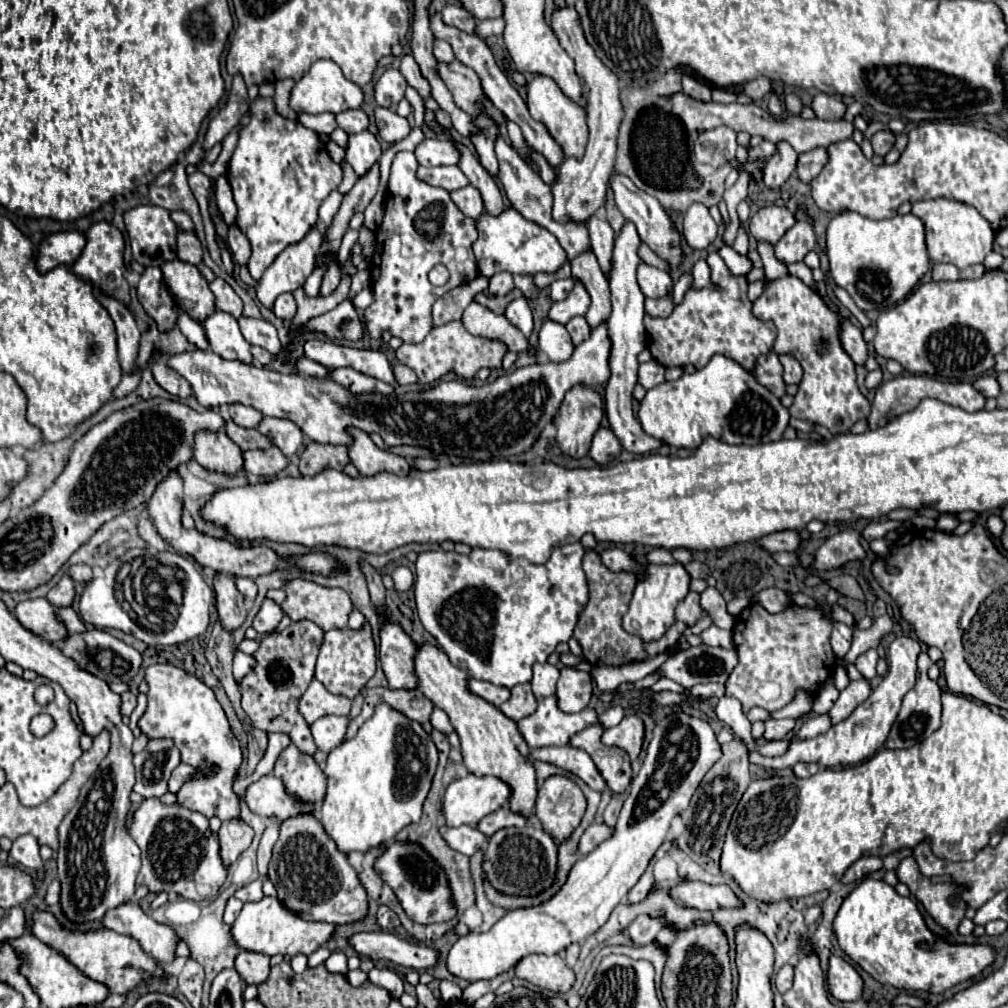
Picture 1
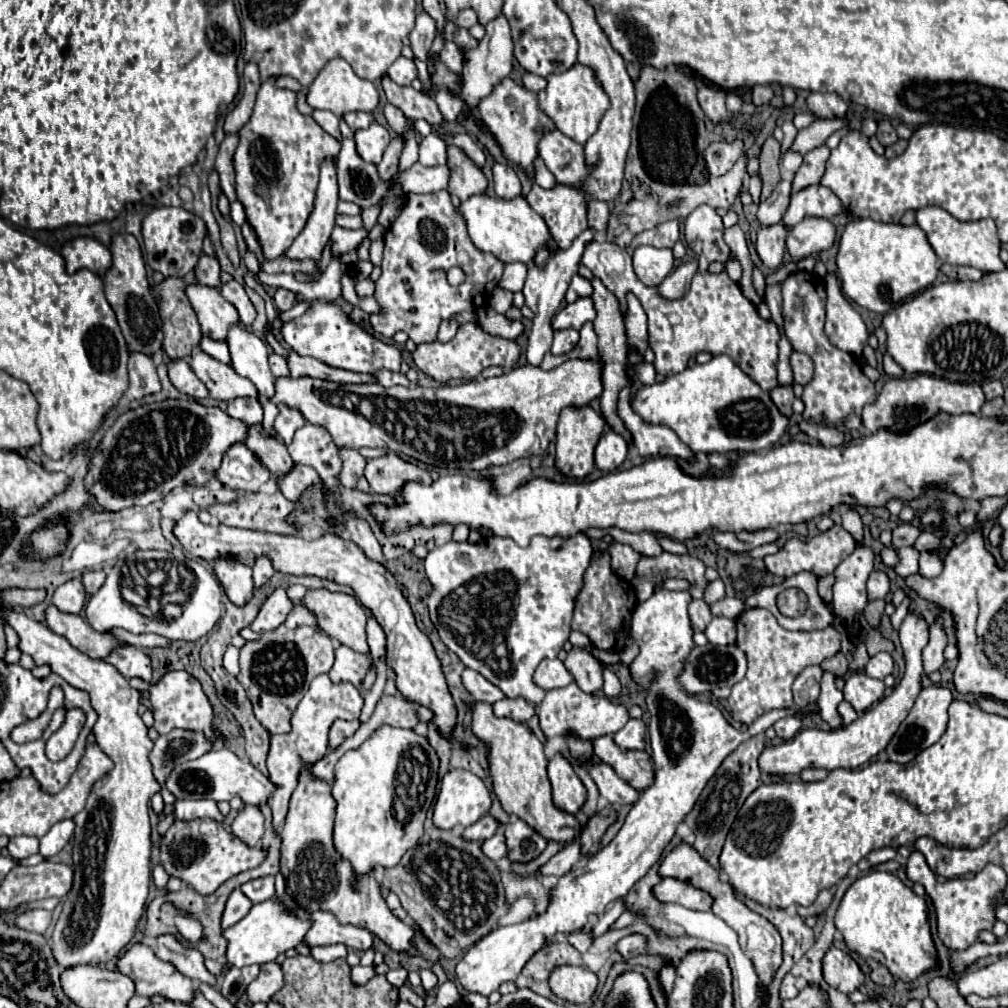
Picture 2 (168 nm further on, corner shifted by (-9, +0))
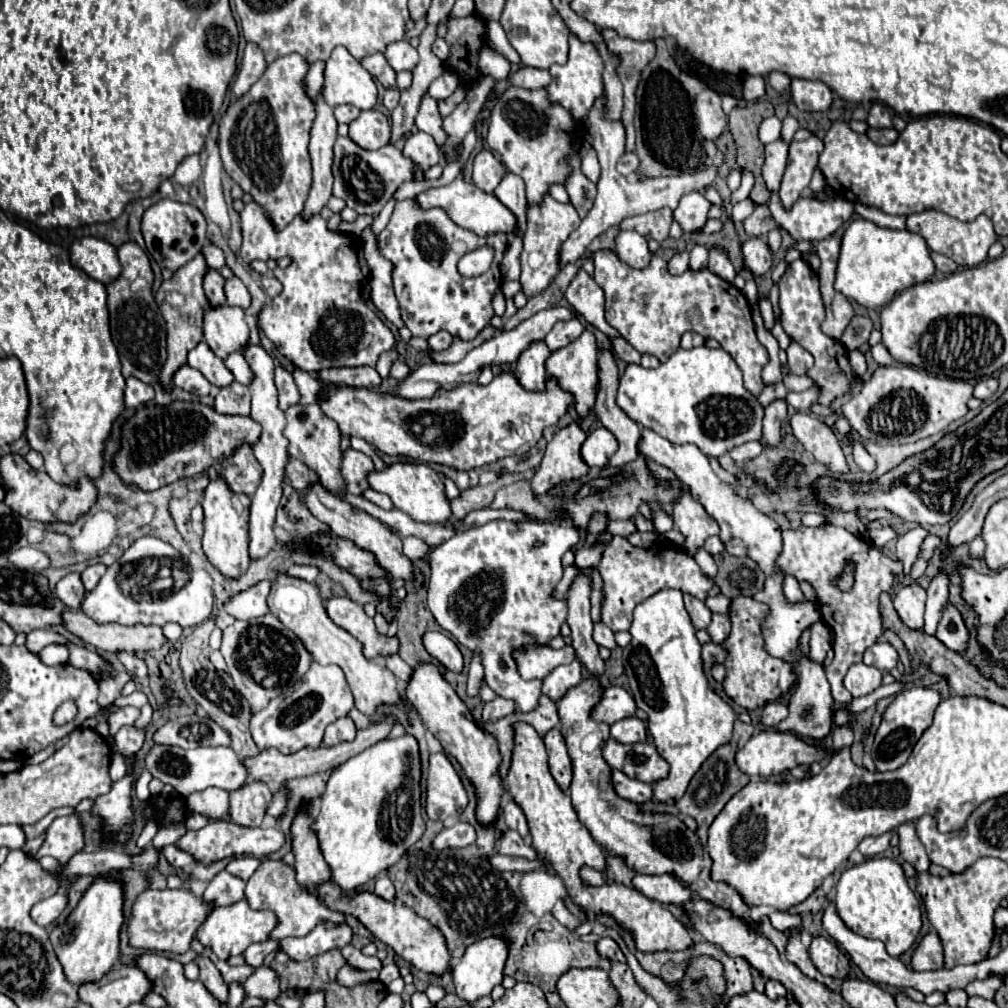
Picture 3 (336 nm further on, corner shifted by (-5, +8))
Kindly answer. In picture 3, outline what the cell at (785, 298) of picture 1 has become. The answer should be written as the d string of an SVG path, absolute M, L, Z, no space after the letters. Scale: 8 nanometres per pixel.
M797 259L797 261L789 263L787 271L779 279L779 291L781 291L779 307L781 307L783 329L795 343L799 343L803 349L807 349L815 357L815 365L807 371L807 377L811 377L815 381L815 387L819 389L817 403L831 405L835 397L849 393L849 389L857 383L857 375L855 375L853 367L849 365L845 347L821 331L825 309L823 309L823 301L821 301L821 293L819 293L817 273L809 267L809 263L805 259Z

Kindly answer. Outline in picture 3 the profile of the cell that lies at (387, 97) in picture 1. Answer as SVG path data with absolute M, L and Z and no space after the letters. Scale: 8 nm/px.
M397 41L397 43L391 43L387 49L385 49L385 59L387 63L399 73L399 71L405 71L405 69L413 69L419 61L417 57L417 49L413 49L409 43L405 41Z

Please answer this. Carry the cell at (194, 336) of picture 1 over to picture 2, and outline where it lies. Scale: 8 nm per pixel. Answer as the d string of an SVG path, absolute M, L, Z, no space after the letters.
M203 337L201 339L201 349L205 353L209 353L211 357L215 357L217 361L225 363L225 365L231 365L231 355L229 355L229 347L225 341L213 341L209 337Z

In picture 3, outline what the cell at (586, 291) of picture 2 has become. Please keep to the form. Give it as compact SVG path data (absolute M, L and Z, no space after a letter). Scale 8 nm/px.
M579 269L575 279L569 283L565 297L567 297L569 305L581 317L585 317L593 327L597 327L599 331L603 331L611 339L621 337L621 333L617 329L607 325L607 321L603 317L603 303L605 303L603 301L603 289L593 281L593 277L589 273Z

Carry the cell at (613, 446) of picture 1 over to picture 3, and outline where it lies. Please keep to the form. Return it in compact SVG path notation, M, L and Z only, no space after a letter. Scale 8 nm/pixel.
M599 427L595 431L591 431L587 435L587 441L583 443L583 461L587 461L589 467L605 467L609 457L617 451L617 439L615 435L605 429L605 427Z

